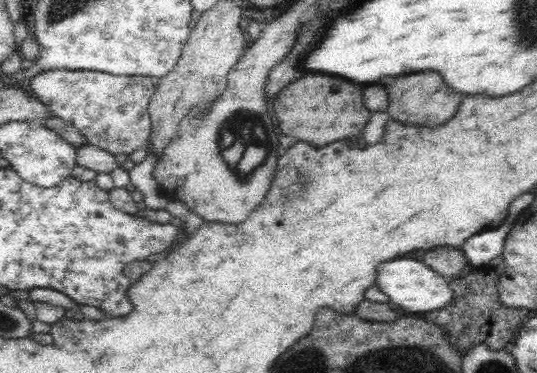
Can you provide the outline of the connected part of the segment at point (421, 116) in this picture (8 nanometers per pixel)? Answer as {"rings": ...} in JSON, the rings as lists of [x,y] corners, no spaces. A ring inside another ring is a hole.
{"rings":[[[433,70],[397,78],[395,84],[387,88],[387,92],[389,92],[387,96],[391,100],[388,102],[387,112],[391,119],[403,124],[419,124],[429,127],[445,124],[455,114],[459,103],[465,97],[464,94],[451,91],[451,88],[447,87],[447,84],[443,83],[443,79]]]}

